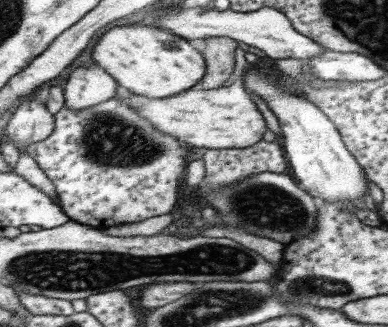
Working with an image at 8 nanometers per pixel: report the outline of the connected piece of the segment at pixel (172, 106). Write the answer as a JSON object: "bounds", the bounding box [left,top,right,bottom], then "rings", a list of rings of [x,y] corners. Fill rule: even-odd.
{"bounds":[117,76,267,153],"rings":[[[233,76],[233,84],[214,89],[192,86],[183,93],[165,98],[149,98],[122,90],[117,97],[134,106],[151,124],[163,134],[195,147],[199,153],[206,149],[244,149],[261,140],[267,129],[261,113],[243,91],[241,76]]]}

